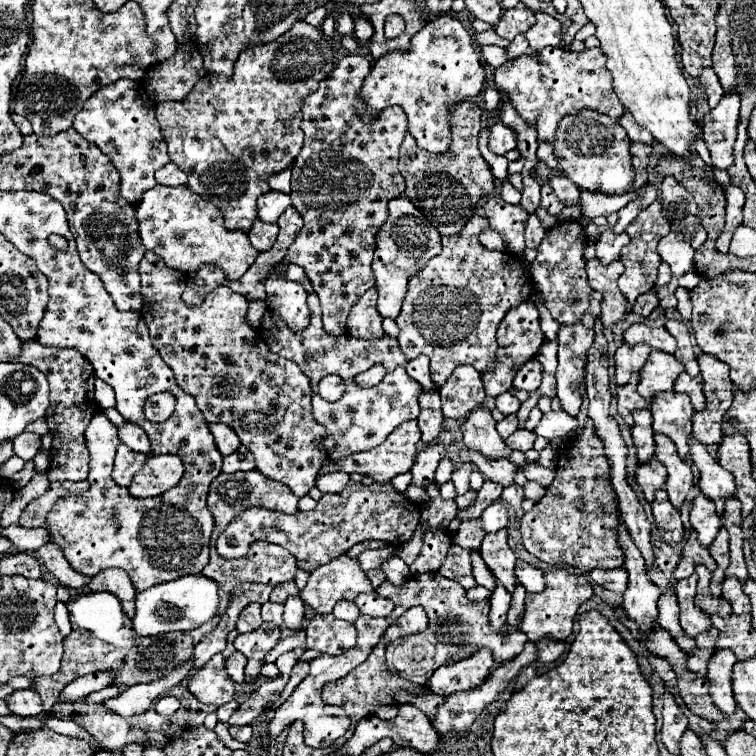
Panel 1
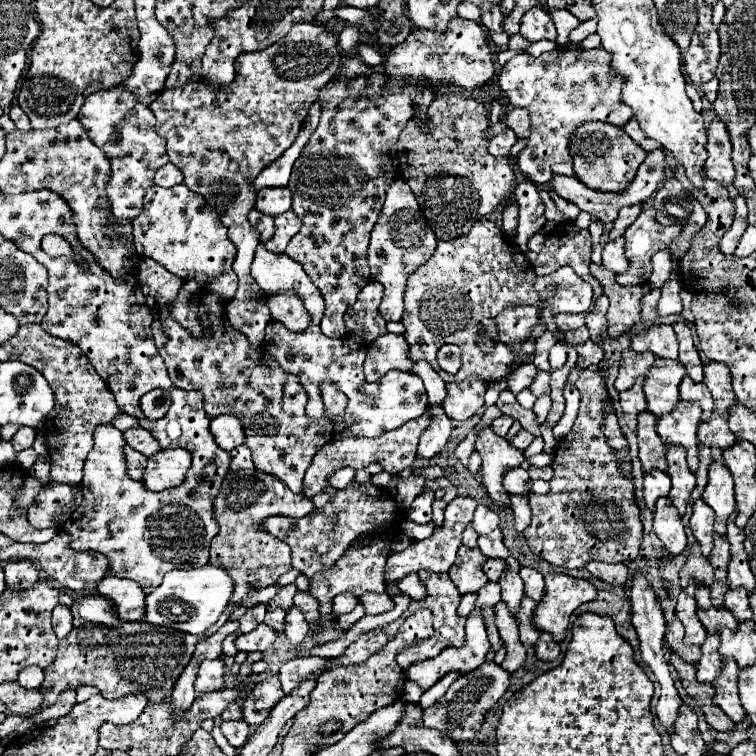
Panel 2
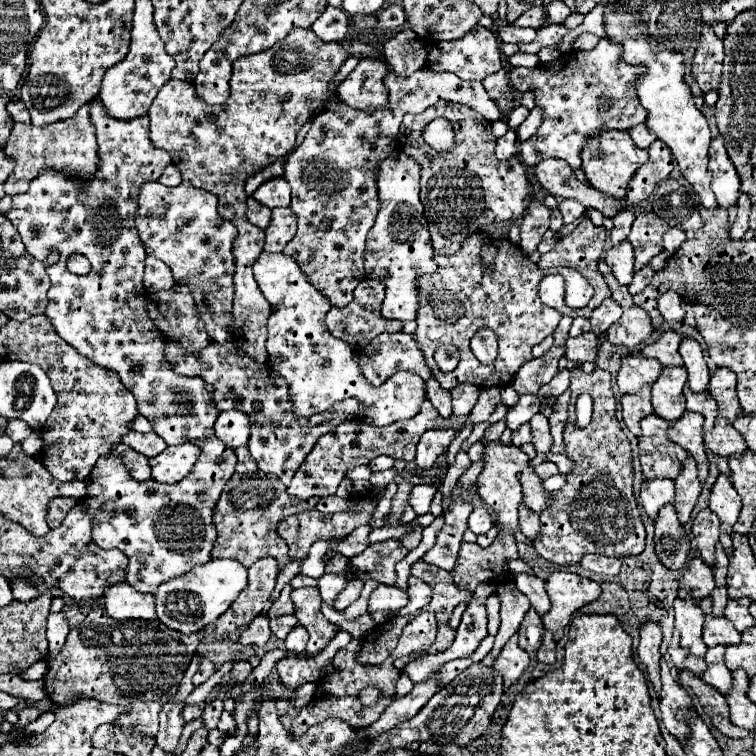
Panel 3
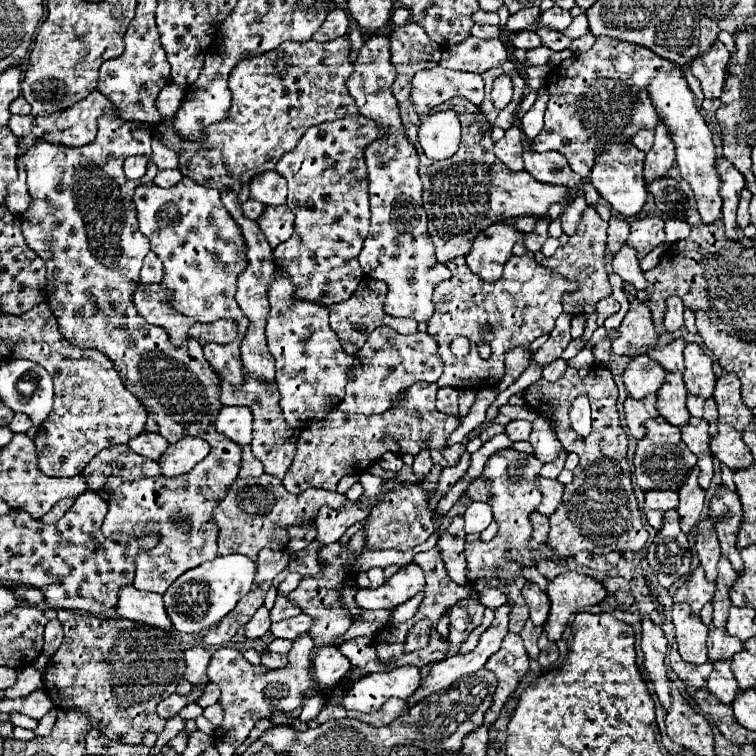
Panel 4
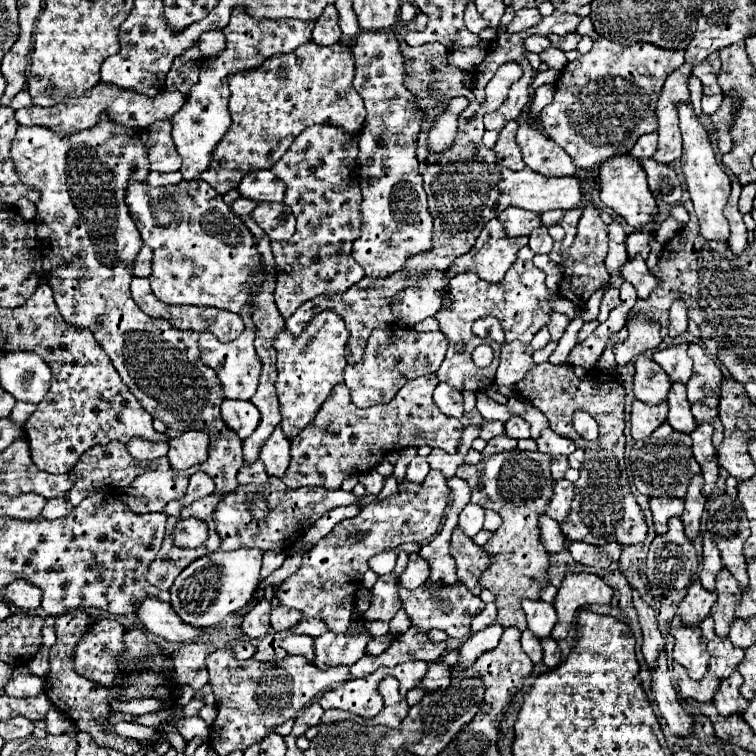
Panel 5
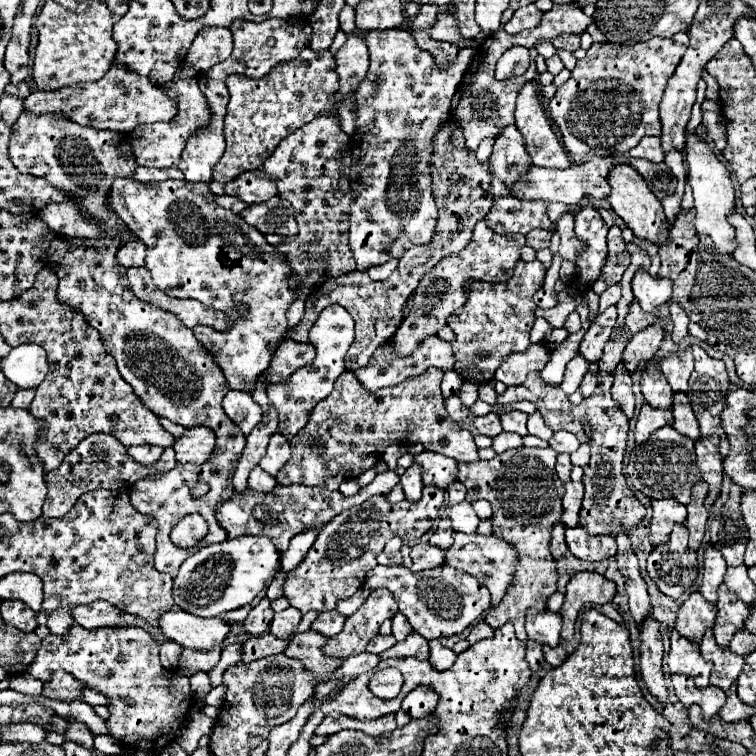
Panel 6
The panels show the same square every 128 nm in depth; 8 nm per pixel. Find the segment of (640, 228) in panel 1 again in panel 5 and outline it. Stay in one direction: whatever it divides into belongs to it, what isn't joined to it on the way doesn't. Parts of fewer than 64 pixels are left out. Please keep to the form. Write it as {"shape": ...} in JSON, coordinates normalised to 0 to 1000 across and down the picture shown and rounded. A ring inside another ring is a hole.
{"shape":[[[854,302],[854,304],[839,304],[839,307],[831,310],[828,328],[831,328],[831,339],[833,341],[841,339],[841,336],[847,336],[849,341],[857,341],[857,333],[860,333],[860,328],[857,328],[860,310],[862,310],[860,302]]]}

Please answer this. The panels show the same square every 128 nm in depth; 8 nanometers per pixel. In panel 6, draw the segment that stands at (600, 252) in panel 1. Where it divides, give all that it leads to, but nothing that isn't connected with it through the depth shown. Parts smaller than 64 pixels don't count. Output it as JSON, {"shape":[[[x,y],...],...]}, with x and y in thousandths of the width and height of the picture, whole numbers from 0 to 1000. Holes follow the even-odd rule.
{"shape":[[[844,357],[836,370],[836,384],[852,413],[865,413],[889,394],[889,370],[862,368],[857,360]]]}

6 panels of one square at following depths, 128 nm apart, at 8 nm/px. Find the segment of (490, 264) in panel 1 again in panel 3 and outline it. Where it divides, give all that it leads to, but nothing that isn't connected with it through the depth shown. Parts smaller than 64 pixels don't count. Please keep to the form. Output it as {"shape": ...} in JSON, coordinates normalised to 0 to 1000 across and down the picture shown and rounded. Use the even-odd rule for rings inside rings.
{"shape":[[[643,307],[624,310],[611,331],[601,339],[574,339],[574,347],[582,352],[579,360],[563,362],[553,368],[556,376],[556,410],[553,410],[553,434],[548,447],[563,471],[563,481],[569,484],[574,500],[585,513],[598,516],[603,508],[622,505],[635,513],[667,511],[675,508],[685,487],[704,476],[704,458],[714,455],[722,444],[728,444],[738,426],[741,413],[722,405],[712,392],[712,376],[725,362],[743,362],[747,372],[747,399],[755,407],[771,407],[783,394],[786,384],[778,370],[767,365],[767,360],[754,354],[712,354],[696,333],[685,325],[675,323],[669,315],[661,317],[656,352],[653,357],[643,357],[635,349],[635,325],[646,312]],[[648,434],[659,444],[659,474],[651,481],[638,481],[622,463],[622,447],[635,437]],[[582,455],[601,455],[608,463],[608,479],[603,489],[585,492],[574,476],[574,466]]]}

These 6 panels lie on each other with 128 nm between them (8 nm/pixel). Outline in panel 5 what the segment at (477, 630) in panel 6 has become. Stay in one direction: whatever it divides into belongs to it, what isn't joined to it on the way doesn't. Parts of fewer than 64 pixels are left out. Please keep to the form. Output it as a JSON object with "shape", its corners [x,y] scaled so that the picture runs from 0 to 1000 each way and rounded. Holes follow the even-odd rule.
{"shape":[[[653,823],[653,825],[643,828],[640,833],[635,833],[635,836],[630,836],[630,839],[622,839],[622,844],[619,844],[619,847],[611,852],[611,857],[608,857],[608,873],[606,873],[606,878],[608,878],[611,884],[624,881],[627,873],[630,873],[635,865],[640,865],[640,862],[646,862],[646,860],[651,860],[651,857],[659,854],[664,836],[667,836],[667,831]]]}

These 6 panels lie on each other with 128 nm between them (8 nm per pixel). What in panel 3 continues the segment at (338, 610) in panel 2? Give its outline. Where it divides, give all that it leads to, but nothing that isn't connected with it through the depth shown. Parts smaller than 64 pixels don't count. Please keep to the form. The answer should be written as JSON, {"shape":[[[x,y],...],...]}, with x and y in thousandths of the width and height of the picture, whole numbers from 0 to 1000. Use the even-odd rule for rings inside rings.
{"shape":[[[463,767],[460,775],[450,783],[450,788],[447,788],[447,794],[444,794],[444,804],[450,804],[450,807],[460,804],[460,802],[463,802],[474,788],[476,788],[479,775],[481,775],[479,767]]]}

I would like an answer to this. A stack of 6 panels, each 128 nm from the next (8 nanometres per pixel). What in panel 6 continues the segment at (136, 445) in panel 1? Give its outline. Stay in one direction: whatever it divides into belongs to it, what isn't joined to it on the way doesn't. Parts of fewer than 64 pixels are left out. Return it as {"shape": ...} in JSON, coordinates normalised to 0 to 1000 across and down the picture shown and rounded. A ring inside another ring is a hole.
{"shape":[[[172,590],[167,593],[169,601],[183,611],[183,614],[190,614],[190,616],[201,616],[204,611],[209,611],[212,601],[217,593],[212,590]]]}

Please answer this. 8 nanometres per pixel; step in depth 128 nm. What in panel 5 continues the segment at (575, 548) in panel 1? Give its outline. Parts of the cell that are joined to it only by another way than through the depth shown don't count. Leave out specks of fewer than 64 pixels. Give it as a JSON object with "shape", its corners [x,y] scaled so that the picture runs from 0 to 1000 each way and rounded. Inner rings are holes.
{"shape":[[[712,481],[709,484],[709,540],[725,553],[728,566],[735,574],[751,577],[757,579],[767,593],[780,593],[780,614],[770,614],[767,619],[767,632],[762,638],[762,656],[757,664],[757,675],[749,690],[743,690],[743,704],[749,706],[751,714],[770,714],[778,720],[788,720],[788,722],[799,722],[804,717],[817,717],[817,720],[844,720],[854,712],[854,688],[852,688],[852,677],[844,669],[841,659],[833,651],[833,640],[831,640],[831,627],[828,627],[828,614],[825,614],[825,513],[817,508],[817,500],[812,492],[799,492],[799,489],[788,489],[794,492],[794,503],[780,503],[780,500],[762,500],[758,484],[753,481]],[[765,542],[775,542],[794,563],[794,582],[788,585],[775,585],[757,561],[757,550]]]}

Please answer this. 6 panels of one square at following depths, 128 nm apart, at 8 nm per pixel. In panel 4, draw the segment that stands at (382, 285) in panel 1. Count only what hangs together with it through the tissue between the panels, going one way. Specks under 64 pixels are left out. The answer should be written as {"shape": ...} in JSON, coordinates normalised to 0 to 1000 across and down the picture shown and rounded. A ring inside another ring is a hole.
{"shape":[[[497,159],[505,183],[495,185],[484,198],[487,257],[489,257],[489,310],[474,336],[474,347],[484,365],[503,368],[513,376],[508,413],[526,421],[566,426],[574,402],[574,381],[597,368],[595,357],[574,341],[574,320],[566,312],[563,280],[558,272],[558,241],[553,233],[553,204],[540,188],[532,159]]]}

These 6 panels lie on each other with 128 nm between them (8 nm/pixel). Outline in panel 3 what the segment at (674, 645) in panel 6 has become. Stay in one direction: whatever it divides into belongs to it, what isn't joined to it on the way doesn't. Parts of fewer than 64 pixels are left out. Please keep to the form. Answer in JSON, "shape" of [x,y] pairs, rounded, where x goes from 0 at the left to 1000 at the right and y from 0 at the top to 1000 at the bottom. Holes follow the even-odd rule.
{"shape":[[[894,791],[892,810],[894,810],[892,828],[899,836],[899,854],[907,857],[915,868],[931,870],[937,854],[929,849],[929,828],[931,828],[929,807],[923,804],[923,799],[918,799],[915,791]]]}

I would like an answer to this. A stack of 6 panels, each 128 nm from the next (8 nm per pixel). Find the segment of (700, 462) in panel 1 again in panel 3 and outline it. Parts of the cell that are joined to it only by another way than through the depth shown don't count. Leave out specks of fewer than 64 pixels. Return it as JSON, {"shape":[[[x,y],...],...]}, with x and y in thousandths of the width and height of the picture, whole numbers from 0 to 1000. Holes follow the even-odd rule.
{"shape":[[[952,627],[944,646],[942,646],[942,656],[939,656],[939,675],[952,685],[952,720],[958,722],[960,733],[968,735],[968,696],[976,688],[979,680],[979,653],[974,651],[974,646],[968,643],[966,632]]]}

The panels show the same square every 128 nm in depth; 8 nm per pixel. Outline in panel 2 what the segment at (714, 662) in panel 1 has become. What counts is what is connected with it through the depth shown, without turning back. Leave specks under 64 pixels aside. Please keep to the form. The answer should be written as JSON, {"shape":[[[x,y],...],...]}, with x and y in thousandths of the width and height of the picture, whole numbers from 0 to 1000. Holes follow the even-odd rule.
{"shape":[[[958,873],[955,892],[944,902],[944,910],[947,910],[944,929],[958,939],[958,944],[971,958],[979,958],[987,950],[987,942],[976,923],[976,910],[974,910],[976,892],[979,892],[979,881],[971,873]]]}

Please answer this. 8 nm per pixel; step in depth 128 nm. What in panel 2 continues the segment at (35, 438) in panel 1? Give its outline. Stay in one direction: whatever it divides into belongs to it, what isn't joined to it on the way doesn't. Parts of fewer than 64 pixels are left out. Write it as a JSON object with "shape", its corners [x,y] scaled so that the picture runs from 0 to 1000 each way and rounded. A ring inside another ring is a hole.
{"shape":[[[29,563],[29,566],[24,566],[24,571],[19,574],[19,579],[13,585],[16,585],[19,595],[26,598],[32,593],[40,593],[42,585],[45,585],[45,579],[48,579],[48,569],[37,566],[37,563]]]}

